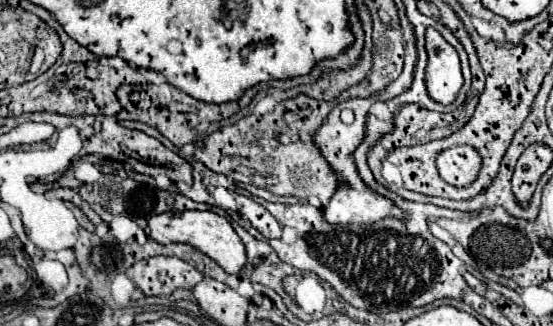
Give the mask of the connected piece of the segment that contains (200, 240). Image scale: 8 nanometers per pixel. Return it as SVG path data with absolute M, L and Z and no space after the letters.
M183 211L183 213L161 213L149 219L149 237L157 243L189 243L207 257L211 257L217 265L221 265L227 273L237 273L245 265L245 245L241 237L235 233L231 223L213 213L213 211Z

